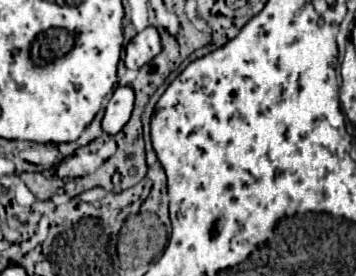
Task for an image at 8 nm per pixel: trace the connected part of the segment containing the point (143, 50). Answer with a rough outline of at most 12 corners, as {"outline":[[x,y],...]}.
{"outline":[[154,26],[138,32],[126,46],[124,64],[140,70],[158,52]]}

